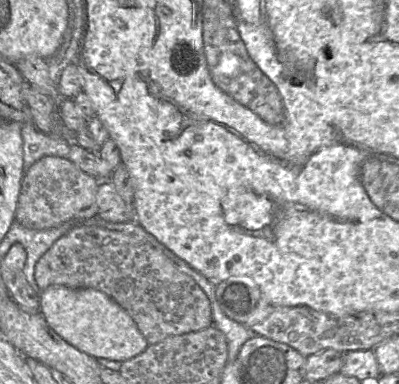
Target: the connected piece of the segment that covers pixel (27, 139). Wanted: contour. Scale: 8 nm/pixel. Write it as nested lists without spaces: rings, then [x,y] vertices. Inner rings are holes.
[[[31,122],[21,124],[24,173],[39,159],[57,156],[68,159],[70,145],[61,137],[40,131]]]

